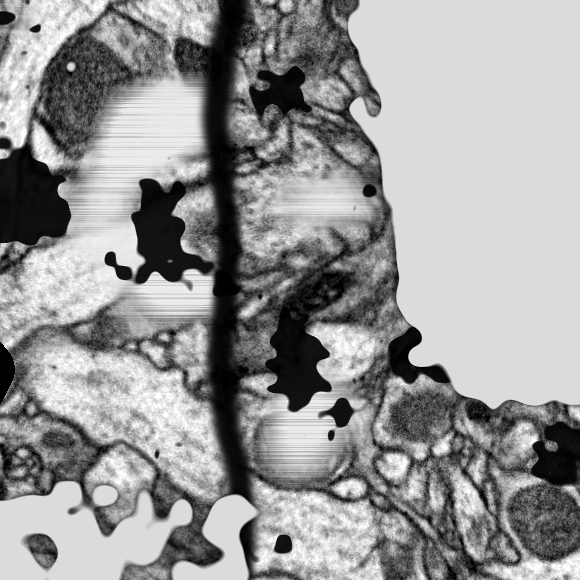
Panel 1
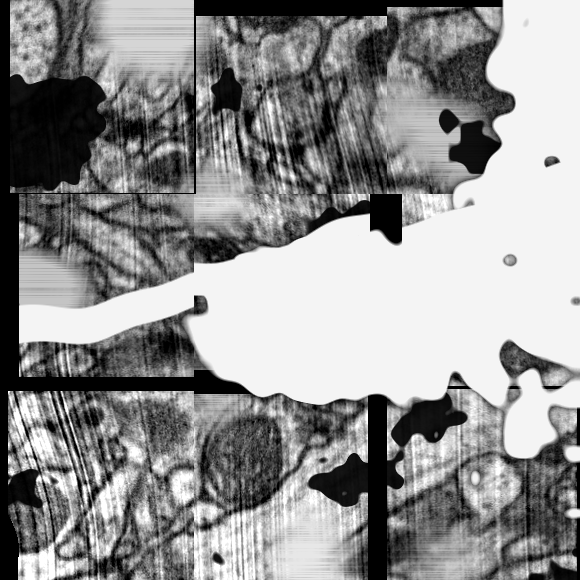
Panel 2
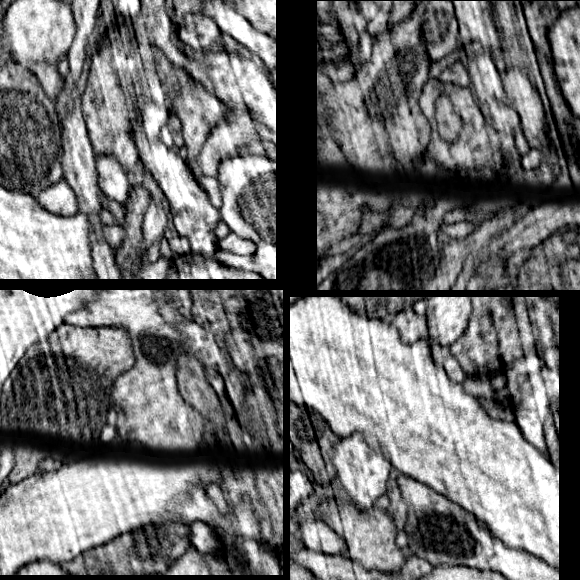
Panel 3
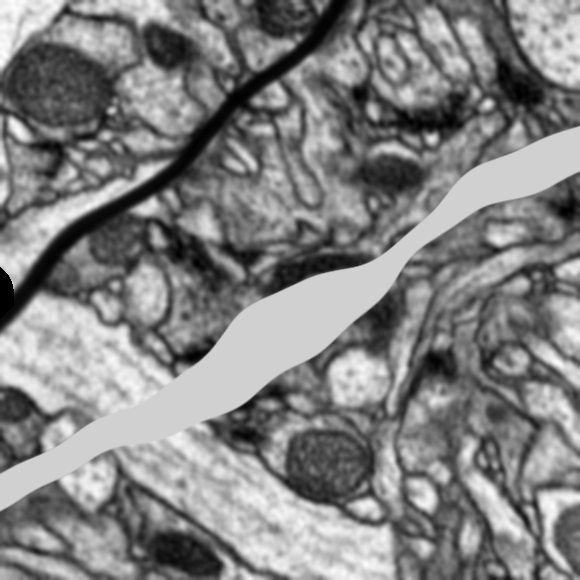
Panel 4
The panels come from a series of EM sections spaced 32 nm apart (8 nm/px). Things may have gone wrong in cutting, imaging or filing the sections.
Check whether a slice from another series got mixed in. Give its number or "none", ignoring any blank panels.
none

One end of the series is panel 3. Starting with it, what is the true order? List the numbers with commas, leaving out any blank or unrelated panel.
3, 4, 2, 1

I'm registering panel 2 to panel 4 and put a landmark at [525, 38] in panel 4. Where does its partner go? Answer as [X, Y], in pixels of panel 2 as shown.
[44, 66]

